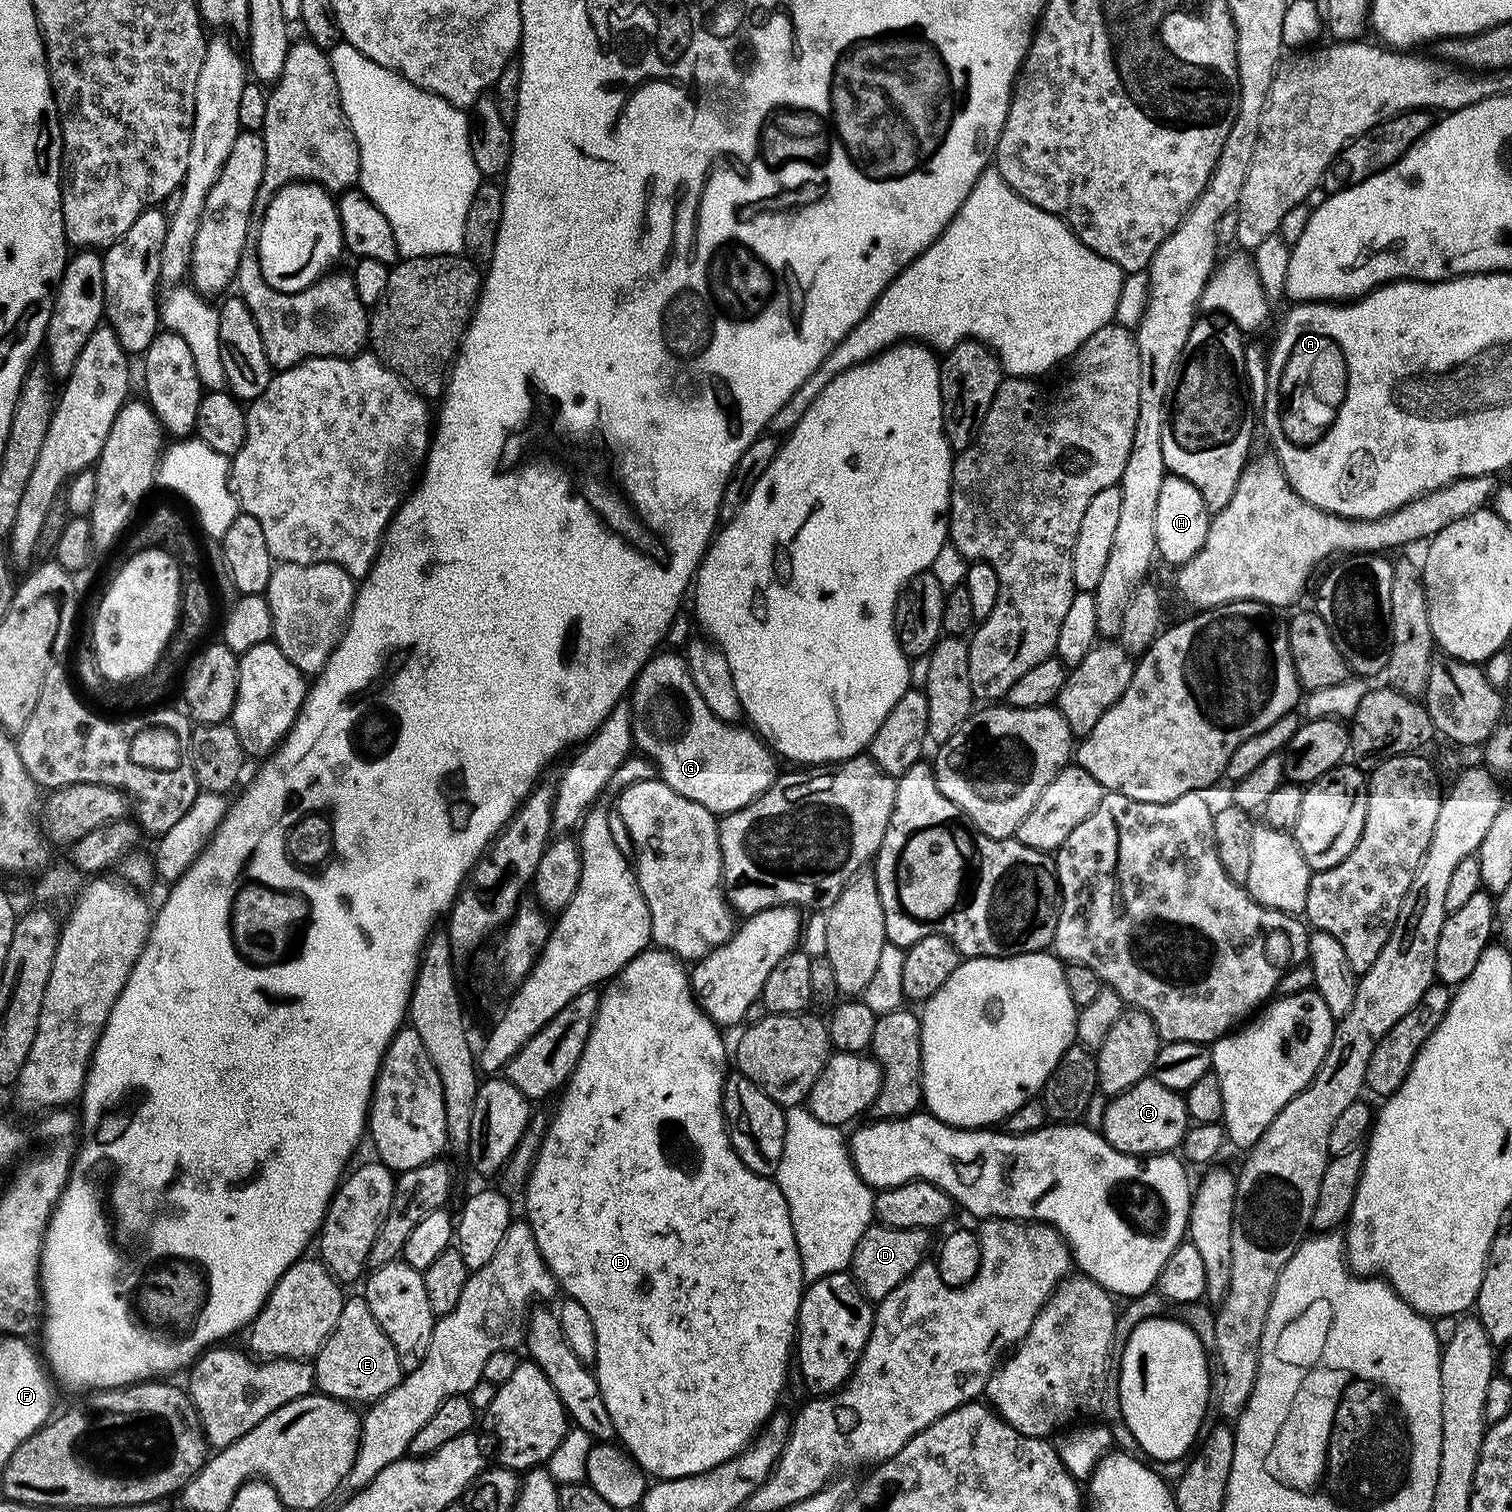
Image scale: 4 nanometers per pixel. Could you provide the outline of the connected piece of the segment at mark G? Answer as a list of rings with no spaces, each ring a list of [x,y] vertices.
[[[657,651],[645,662],[630,689],[633,745],[656,765],[659,779],[670,786],[670,790],[678,790],[682,798],[690,798],[690,802],[698,802],[698,806],[706,806],[706,810],[717,814],[742,810],[776,781],[778,769],[772,765],[773,753],[751,727],[740,728],[718,719],[710,706],[706,706],[702,694],[698,694],[698,686],[694,686],[694,678],[690,678],[687,659],[681,653],[679,656],[676,652],[664,651]]]

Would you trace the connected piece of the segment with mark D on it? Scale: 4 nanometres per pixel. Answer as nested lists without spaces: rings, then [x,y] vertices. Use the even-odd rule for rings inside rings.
[[[879,1222],[868,1225],[864,1237],[852,1255],[850,1271],[852,1277],[864,1295],[873,1302],[879,1302],[902,1283],[912,1271],[925,1259],[928,1252],[929,1229],[926,1228],[891,1228]]]

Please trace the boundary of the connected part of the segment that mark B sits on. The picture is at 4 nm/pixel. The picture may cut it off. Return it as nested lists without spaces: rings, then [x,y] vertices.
[[[663,950],[639,952],[617,976],[612,977],[610,983],[603,989],[598,1014],[594,1018],[590,1038],[582,1050],[582,1058],[578,1058],[578,1066],[572,1071],[572,1077],[569,1078],[568,1083],[564,1085],[559,1093],[558,1101],[560,1100],[560,1105],[557,1106],[556,1113],[552,1116],[552,1121],[550,1119],[547,1121],[546,1131],[540,1141],[540,1148],[536,1151],[536,1160],[533,1162],[532,1170],[529,1172],[528,1179],[522,1188],[522,1191],[524,1191],[524,1208],[528,1211],[526,1219],[528,1225],[532,1228],[534,1242],[538,1242],[538,1250],[542,1254],[546,1266],[552,1271],[552,1277],[556,1280],[559,1291],[561,1293],[565,1292],[563,1295],[567,1299],[577,1300],[582,1306],[582,1310],[586,1310],[586,1314],[590,1314],[590,1322],[594,1322],[594,1334],[596,1335],[594,1371],[596,1381],[600,1387],[602,1402],[606,1402],[606,1410],[610,1410],[610,1418],[616,1427],[619,1443],[627,1449],[632,1459],[642,1467],[649,1477],[661,1480],[673,1480],[679,1476],[693,1476],[726,1462],[730,1457],[743,1452],[752,1443],[757,1433],[763,1429],[764,1425],[772,1419],[777,1411],[776,1399],[779,1398],[780,1391],[783,1390],[784,1383],[788,1380],[788,1359],[791,1356],[793,1359],[794,1356],[794,1345],[798,1339],[800,1300],[804,1296],[806,1287],[804,1271],[802,1270],[802,1258],[798,1250],[798,1242],[794,1238],[794,1226],[790,1222],[790,1210],[786,1206],[786,1198],[782,1194],[782,1190],[777,1186],[775,1179],[754,1174],[754,1170],[750,1170],[745,1166],[742,1158],[738,1158],[738,1154],[728,1137],[728,1127],[724,1121],[724,1081],[726,1073],[729,1071],[727,1068],[730,1068],[730,1048],[729,1045],[728,1048],[724,1045],[720,1032],[721,1029],[700,1007],[692,990],[689,969],[677,957]]]

